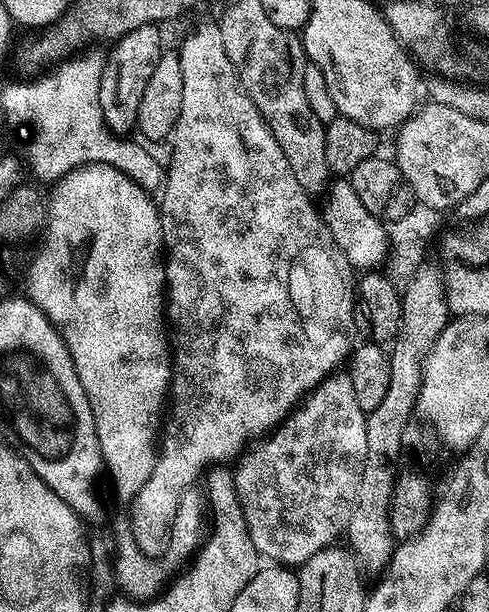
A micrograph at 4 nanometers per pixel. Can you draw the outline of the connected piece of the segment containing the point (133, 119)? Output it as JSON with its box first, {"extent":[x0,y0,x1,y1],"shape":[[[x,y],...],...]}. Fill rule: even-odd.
{"extent":[98,23,160,137],"shape":[[[147,23],[130,33],[119,36],[112,47],[112,52],[104,59],[104,68],[98,85],[98,105],[102,105],[102,117],[108,130],[117,137],[131,136],[131,131],[138,127],[138,107],[146,94],[146,85],[158,65],[160,48],[159,26]]]}

